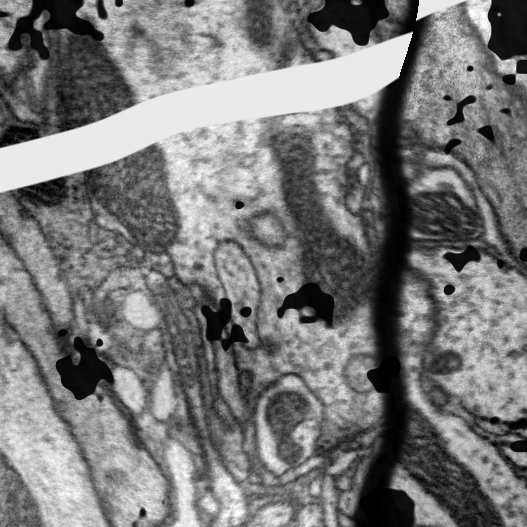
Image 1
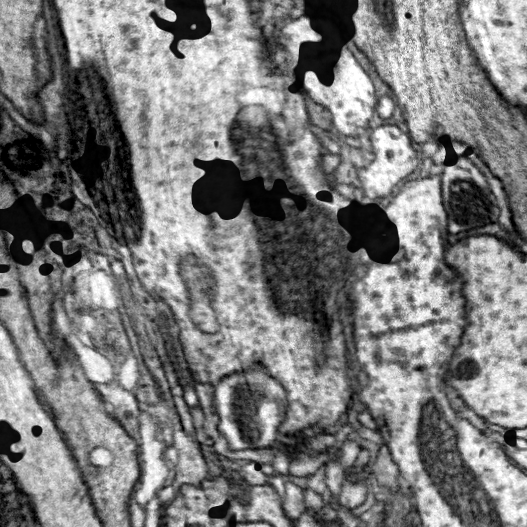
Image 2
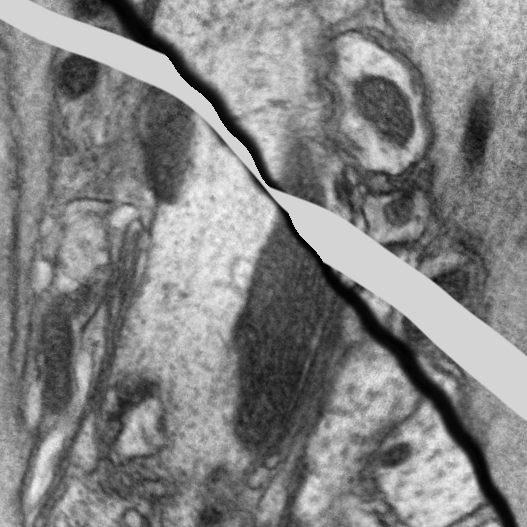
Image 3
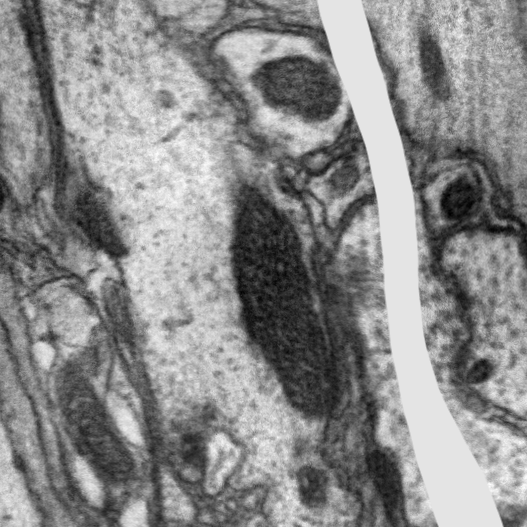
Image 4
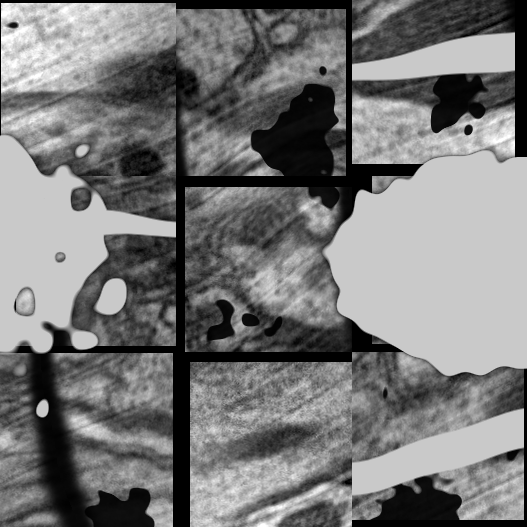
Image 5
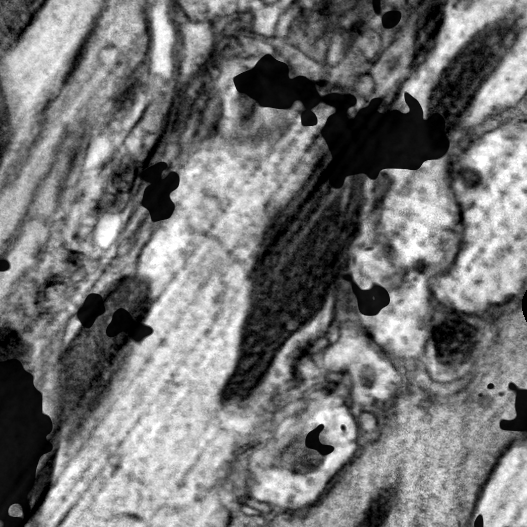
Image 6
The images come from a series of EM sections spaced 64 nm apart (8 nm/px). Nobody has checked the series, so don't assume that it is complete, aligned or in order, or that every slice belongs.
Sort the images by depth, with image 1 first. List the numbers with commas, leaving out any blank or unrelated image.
1, 2, 6, 5, 3, 4

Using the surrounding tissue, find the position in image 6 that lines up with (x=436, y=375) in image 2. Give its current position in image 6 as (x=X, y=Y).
(x=442, y=172)

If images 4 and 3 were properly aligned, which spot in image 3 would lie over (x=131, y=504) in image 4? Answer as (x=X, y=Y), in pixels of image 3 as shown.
(x=53, y=437)

